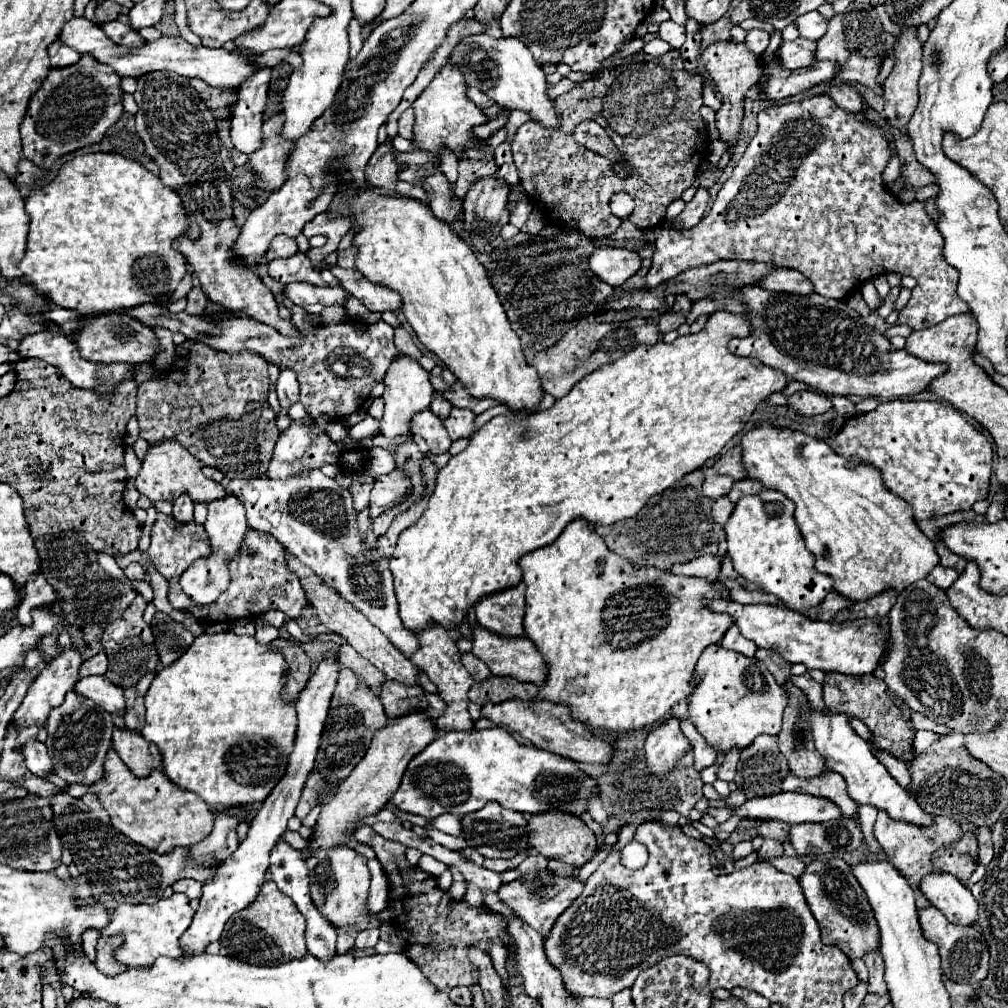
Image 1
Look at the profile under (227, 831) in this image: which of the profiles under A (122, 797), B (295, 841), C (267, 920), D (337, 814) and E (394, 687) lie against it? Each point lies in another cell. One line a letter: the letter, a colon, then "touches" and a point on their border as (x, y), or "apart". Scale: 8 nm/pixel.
A: touches (208, 833)
B: apart
C: apart
D: apart
E: apart

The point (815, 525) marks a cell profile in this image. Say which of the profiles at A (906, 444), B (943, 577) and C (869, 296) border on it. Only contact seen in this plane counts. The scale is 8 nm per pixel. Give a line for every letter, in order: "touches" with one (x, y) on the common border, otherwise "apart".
A: touches (879, 473)
B: touches (931, 569)
C: apart

